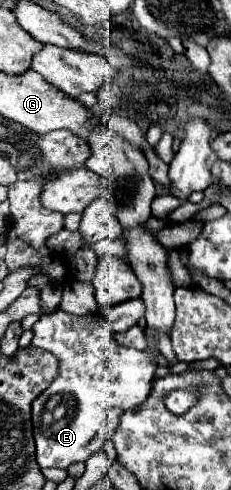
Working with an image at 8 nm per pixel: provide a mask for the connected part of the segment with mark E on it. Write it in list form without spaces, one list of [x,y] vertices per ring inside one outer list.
[[[57,311],[53,315],[41,315],[41,319],[33,325],[31,345],[49,351],[59,359],[59,375],[33,401],[33,435],[37,443],[37,463],[41,469],[67,469],[73,463],[87,461],[105,445],[109,433],[119,425],[119,417],[147,399],[155,373],[155,363],[151,361],[153,347],[149,347],[149,351],[135,351],[115,343],[111,334],[109,325],[97,313],[77,317],[65,311]]]

